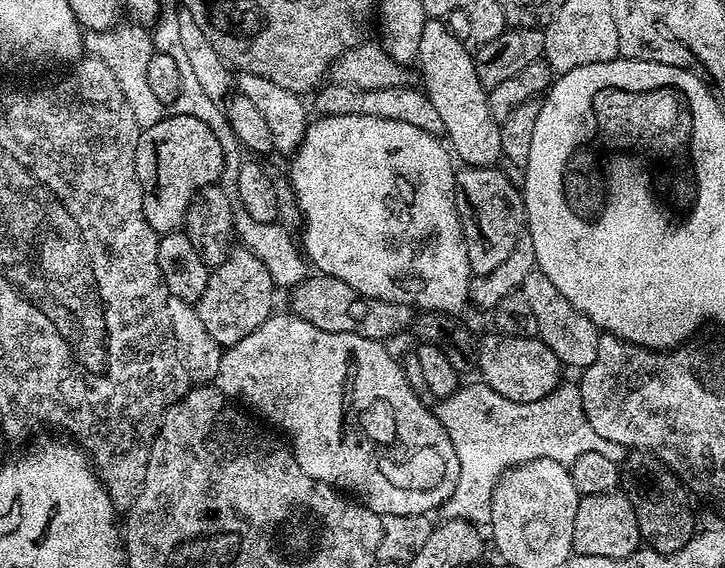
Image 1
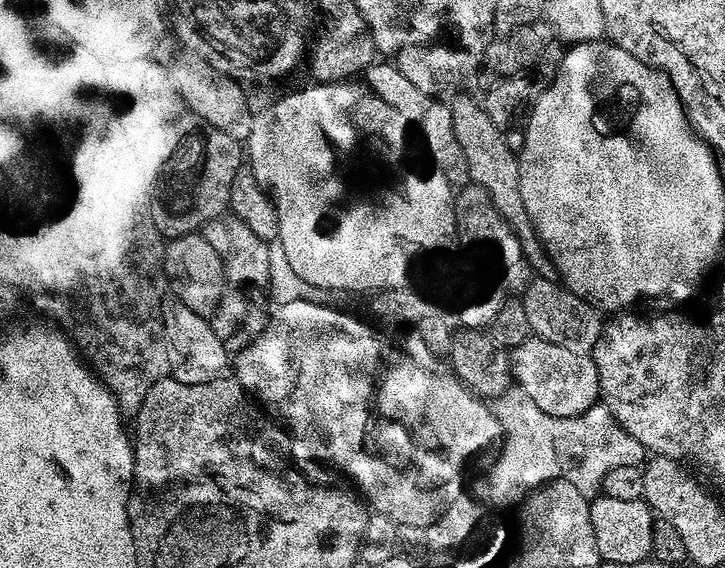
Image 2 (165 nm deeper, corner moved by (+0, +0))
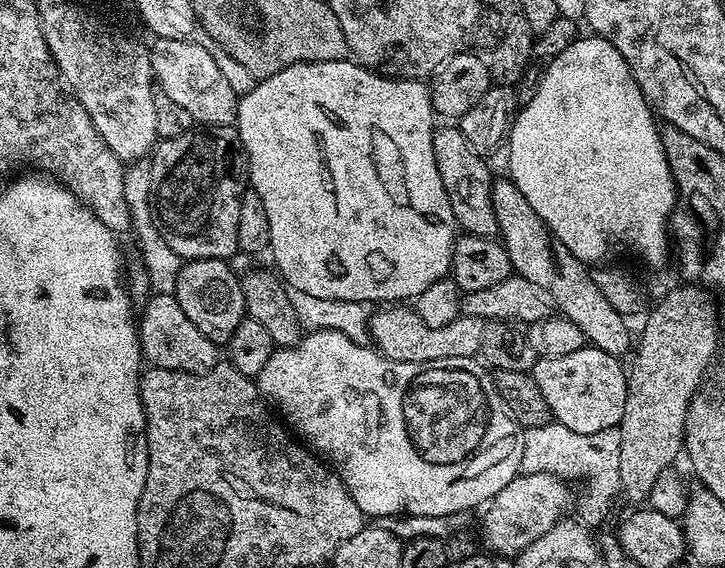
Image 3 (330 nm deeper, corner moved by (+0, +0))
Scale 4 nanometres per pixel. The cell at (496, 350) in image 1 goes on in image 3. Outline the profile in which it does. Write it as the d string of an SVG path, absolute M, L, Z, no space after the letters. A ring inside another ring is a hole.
M585 346L574 350L574 354L539 357L531 374L555 423L578 434L598 434L598 430L616 428L626 410L628 373L620 364L606 350Z

